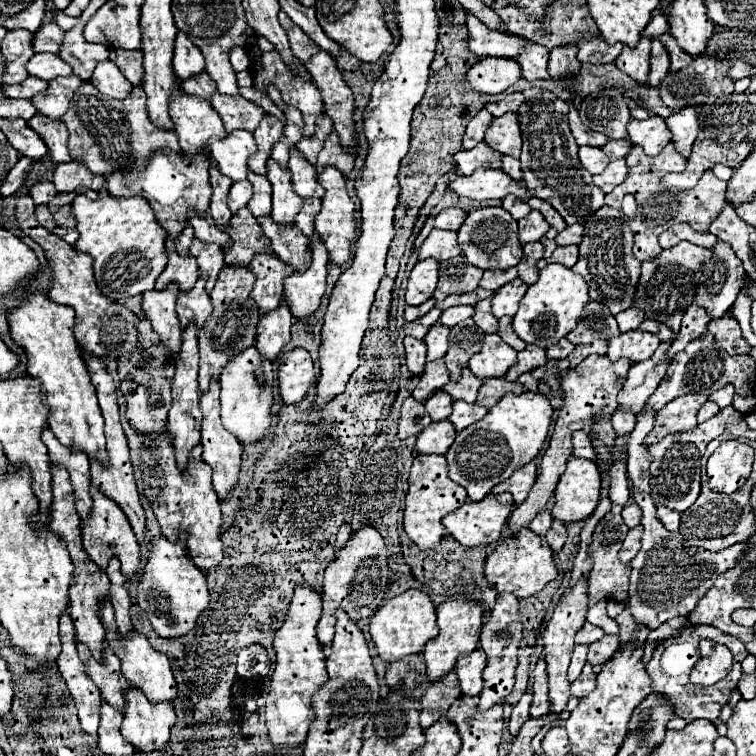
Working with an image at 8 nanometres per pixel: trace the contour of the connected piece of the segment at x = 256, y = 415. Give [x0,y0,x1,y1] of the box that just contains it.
[221,347,273,445]

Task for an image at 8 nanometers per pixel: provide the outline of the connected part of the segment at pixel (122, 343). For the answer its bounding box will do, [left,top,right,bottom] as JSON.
[15,205,139,359]

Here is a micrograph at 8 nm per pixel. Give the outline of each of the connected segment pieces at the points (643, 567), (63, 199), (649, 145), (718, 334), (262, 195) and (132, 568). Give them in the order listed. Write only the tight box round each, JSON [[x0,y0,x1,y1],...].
[[627,409,749,629],[49,193,75,213],[627,115,671,157],[709,315,751,355],[247,171,271,217],[83,485,139,577]]

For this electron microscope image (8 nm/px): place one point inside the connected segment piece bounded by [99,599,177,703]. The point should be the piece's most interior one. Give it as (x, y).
(143, 667)

